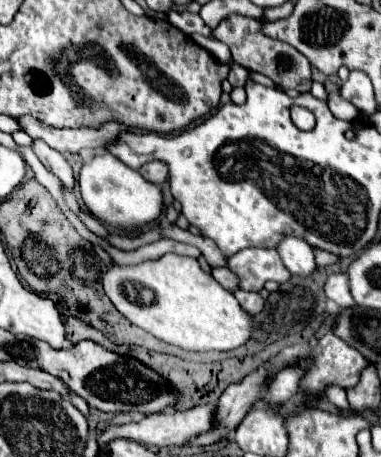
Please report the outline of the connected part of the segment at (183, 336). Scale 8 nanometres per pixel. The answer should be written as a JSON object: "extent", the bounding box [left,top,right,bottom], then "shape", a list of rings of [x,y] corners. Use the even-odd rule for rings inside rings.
{"extent":[102,254,250,352],"shape":[[[164,254],[158,260],[146,260],[134,266],[118,266],[110,264],[106,274],[102,276],[102,286],[112,304],[138,328],[148,334],[168,342],[172,346],[190,350],[190,352],[208,352],[208,350],[234,350],[242,346],[250,338],[250,316],[240,308],[234,294],[222,288],[210,274],[202,272],[198,260]]]}

